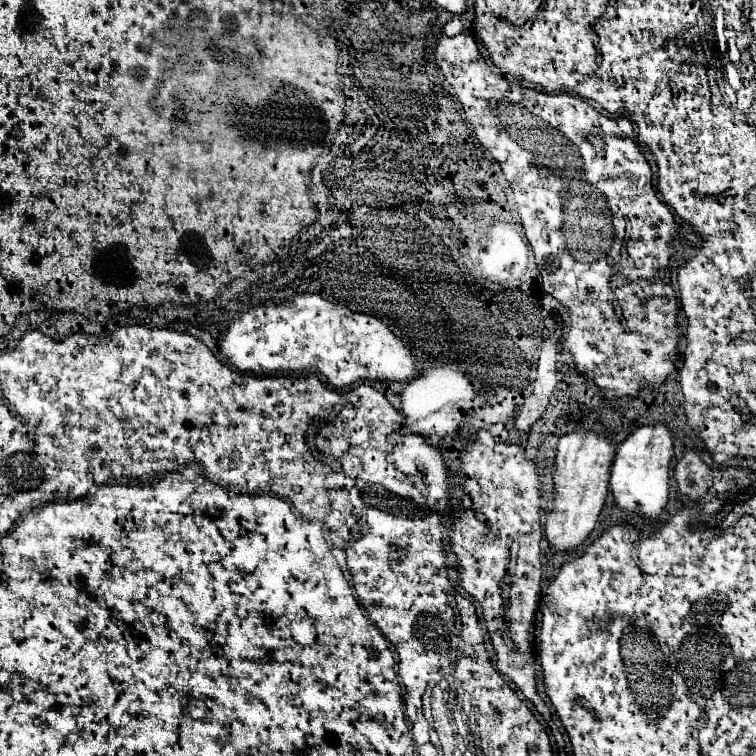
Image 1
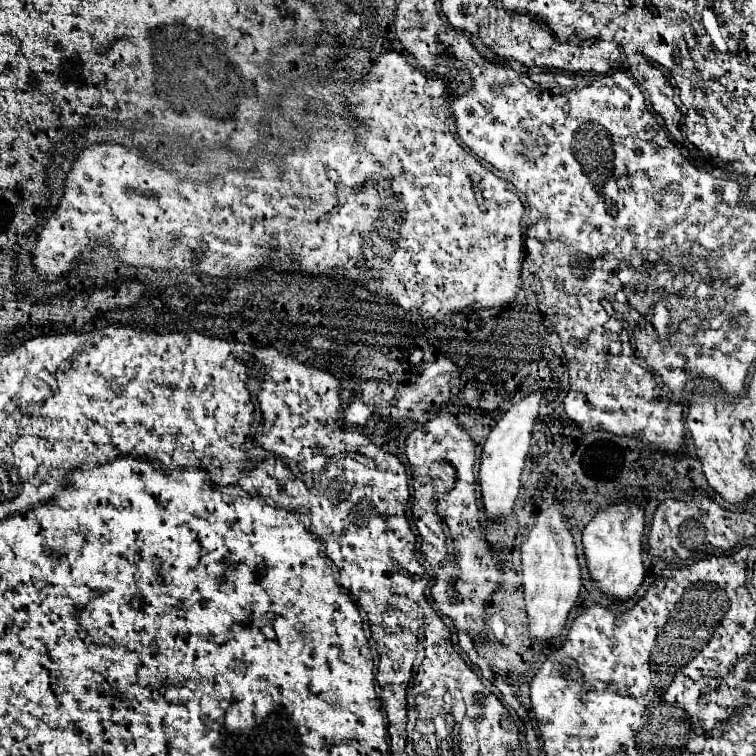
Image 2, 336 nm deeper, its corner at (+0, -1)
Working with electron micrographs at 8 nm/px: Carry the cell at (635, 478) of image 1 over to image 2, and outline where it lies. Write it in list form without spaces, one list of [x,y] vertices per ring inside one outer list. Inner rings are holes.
[[[622,500],[600,508],[596,516],[586,524],[582,532],[584,556],[588,560],[588,570],[592,580],[598,582],[600,590],[608,594],[612,600],[628,600],[636,594],[638,586],[644,580],[644,548],[642,536],[646,528],[644,508],[638,504],[626,504]]]

